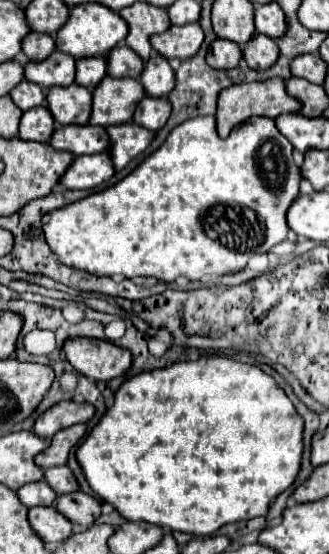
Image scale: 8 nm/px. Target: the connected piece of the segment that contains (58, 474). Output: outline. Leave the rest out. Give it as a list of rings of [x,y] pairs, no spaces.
[[[58,466],[58,468],[48,468],[44,472],[44,480],[50,484],[50,488],[56,494],[68,494],[68,492],[76,492],[78,484],[70,472],[68,466]]]

